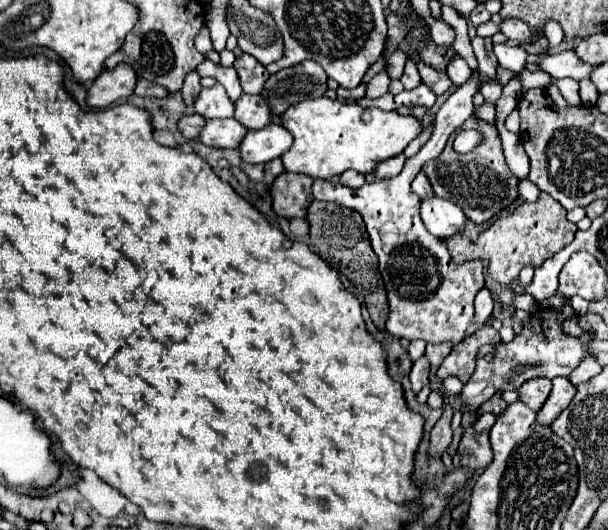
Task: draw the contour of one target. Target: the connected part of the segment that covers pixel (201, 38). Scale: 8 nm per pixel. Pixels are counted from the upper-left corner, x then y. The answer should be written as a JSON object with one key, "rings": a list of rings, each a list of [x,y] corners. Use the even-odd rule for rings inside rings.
{"rings":[[[205,25],[205,29],[201,29],[201,33],[197,33],[195,37],[195,47],[201,51],[201,53],[207,53],[213,49],[211,45],[211,39],[209,39],[209,27]]]}

